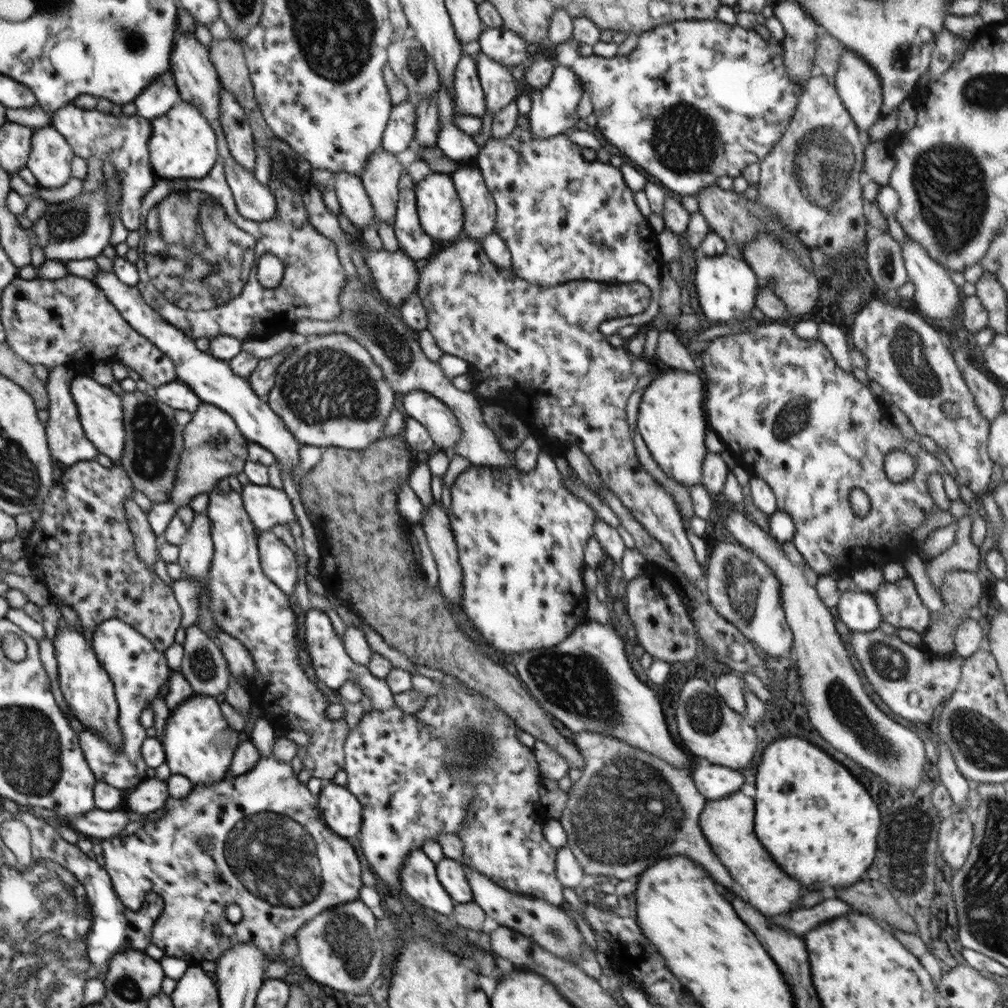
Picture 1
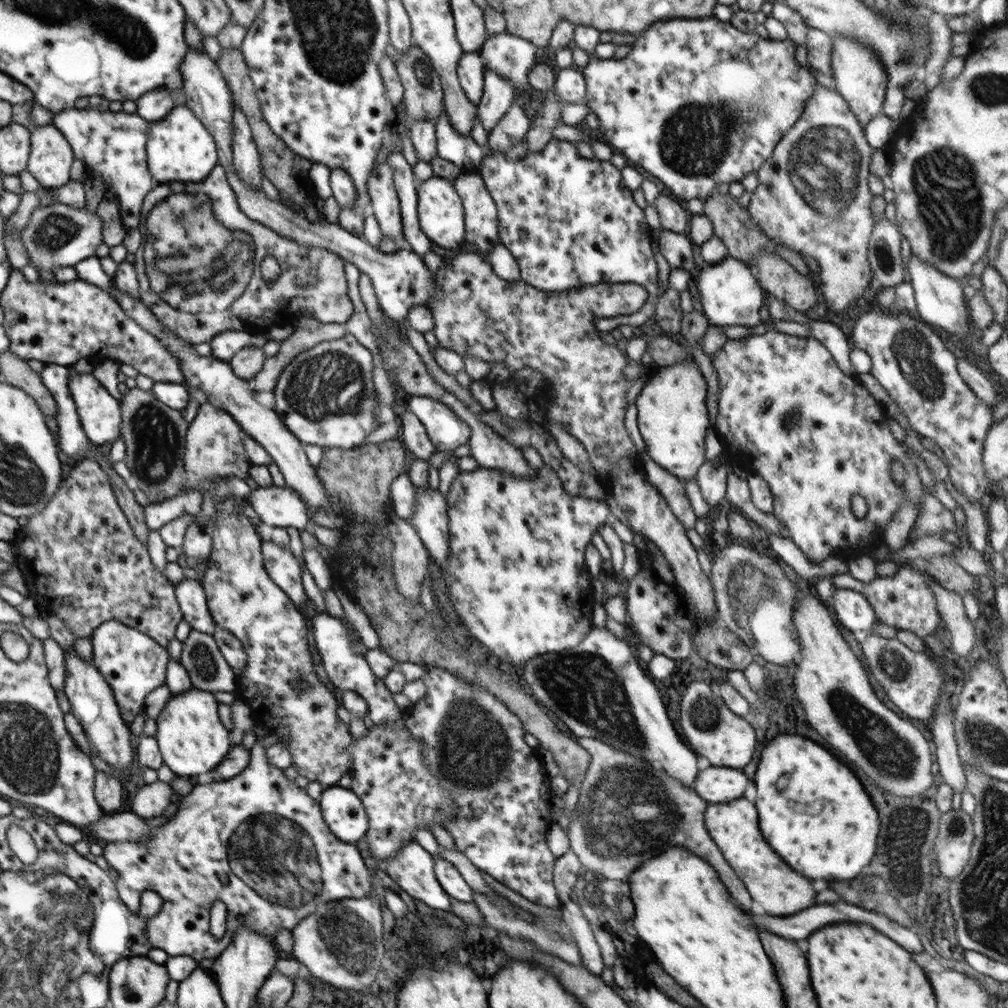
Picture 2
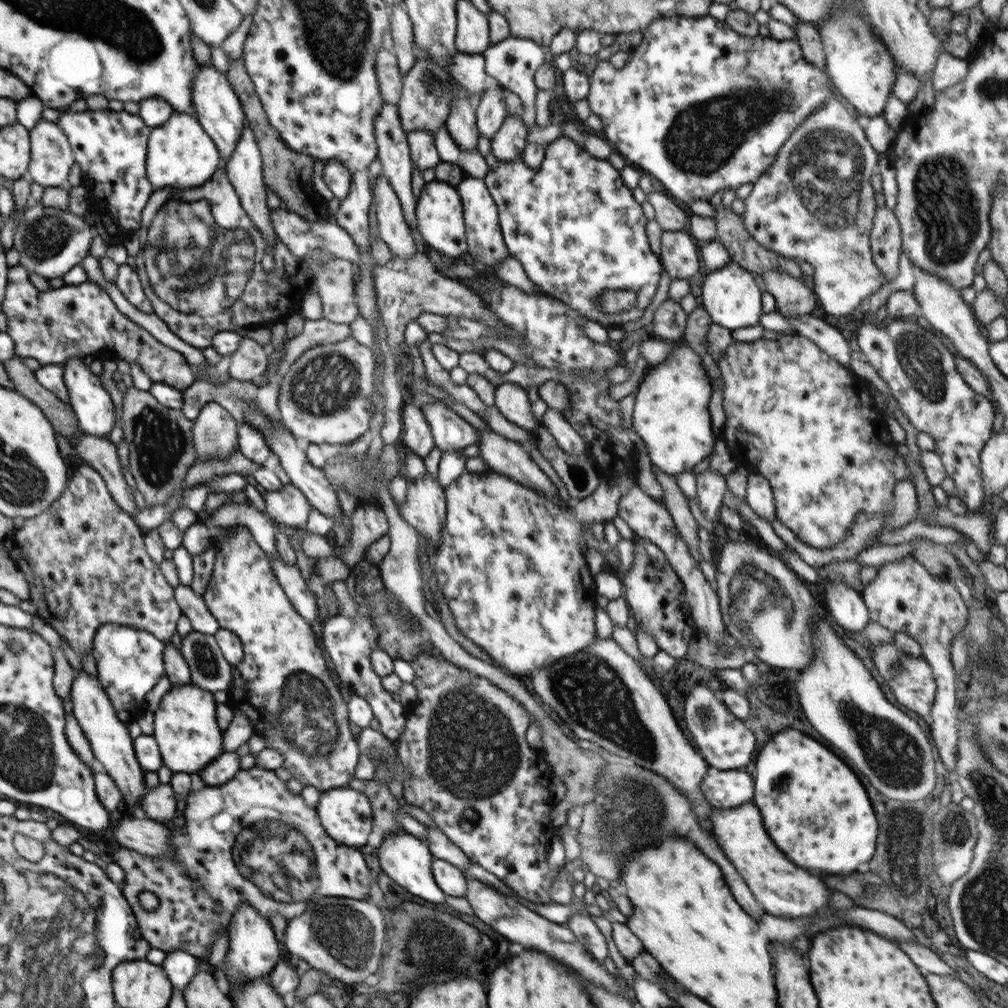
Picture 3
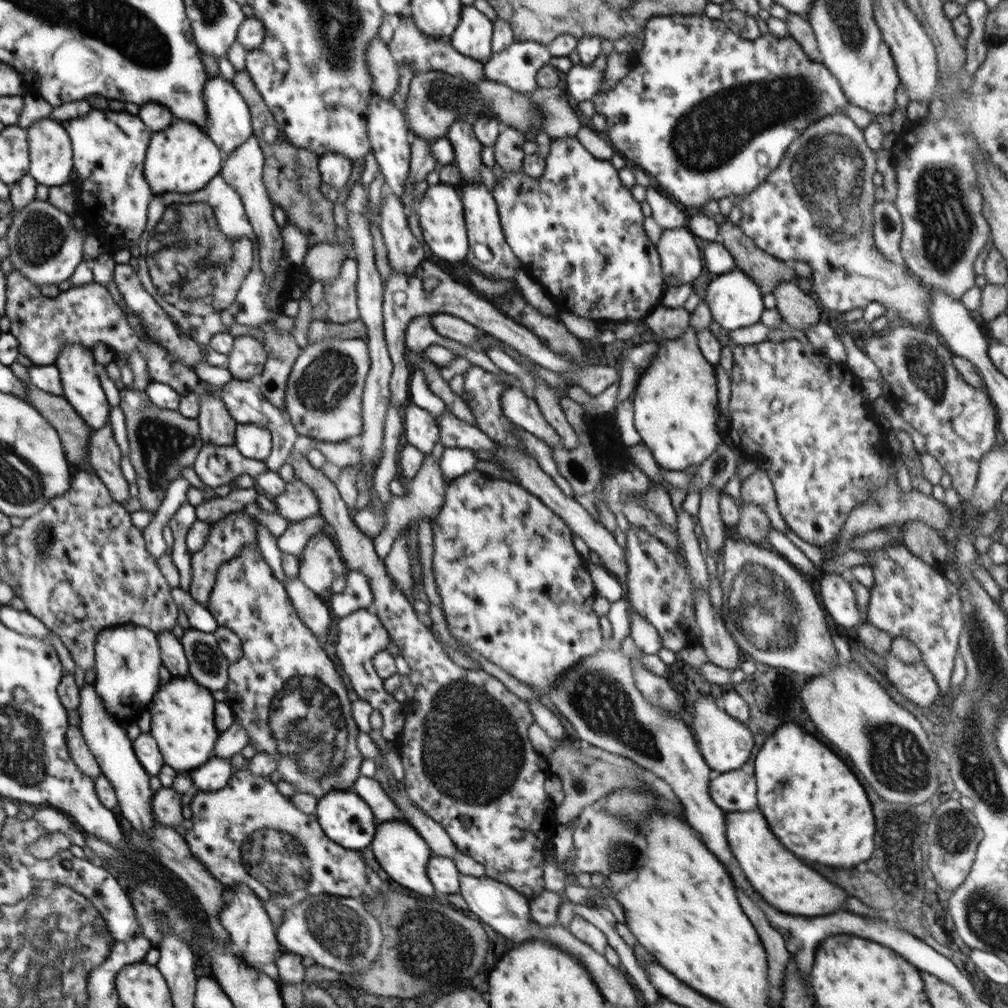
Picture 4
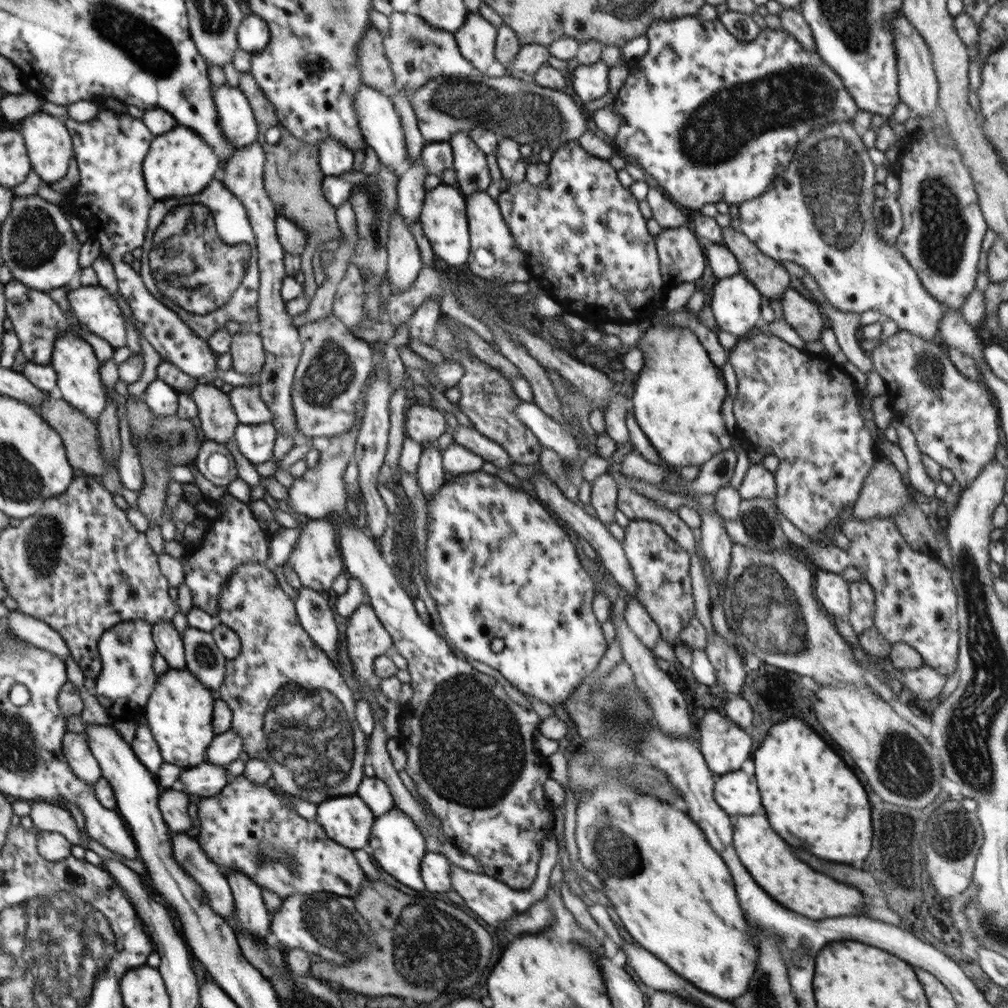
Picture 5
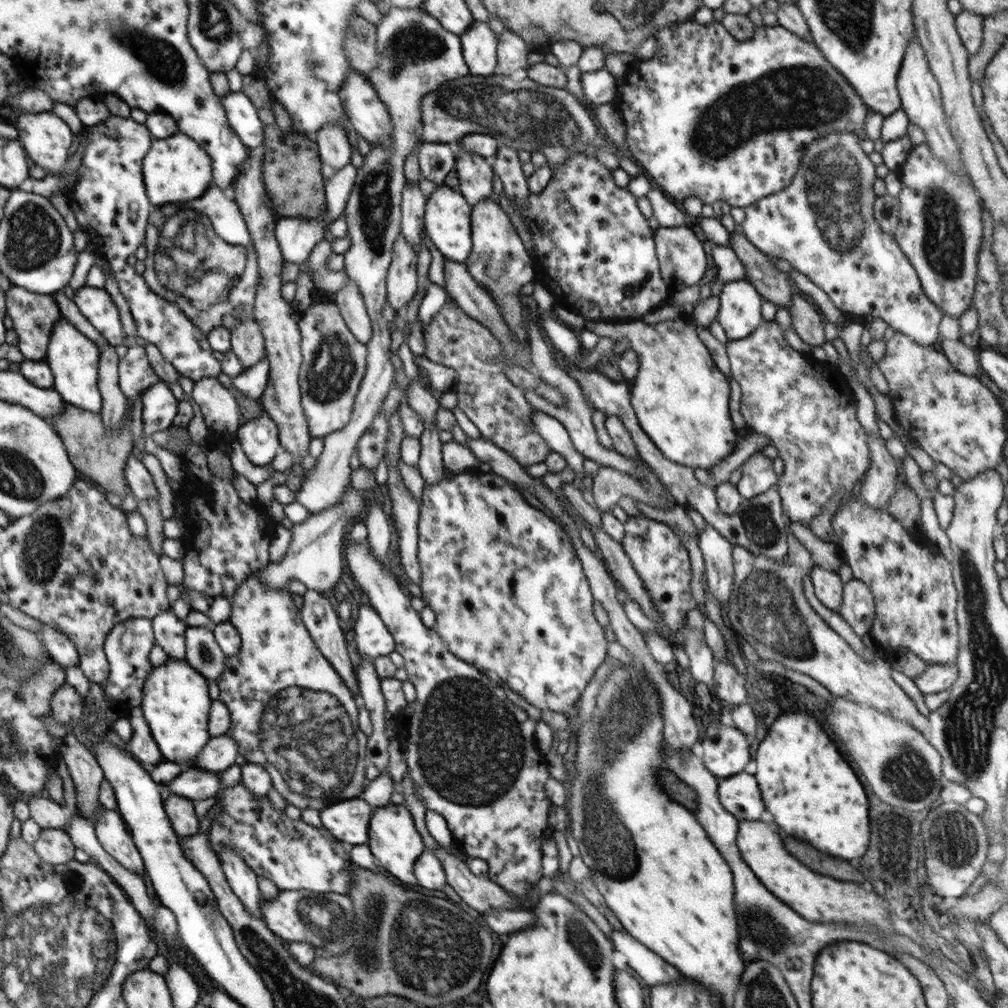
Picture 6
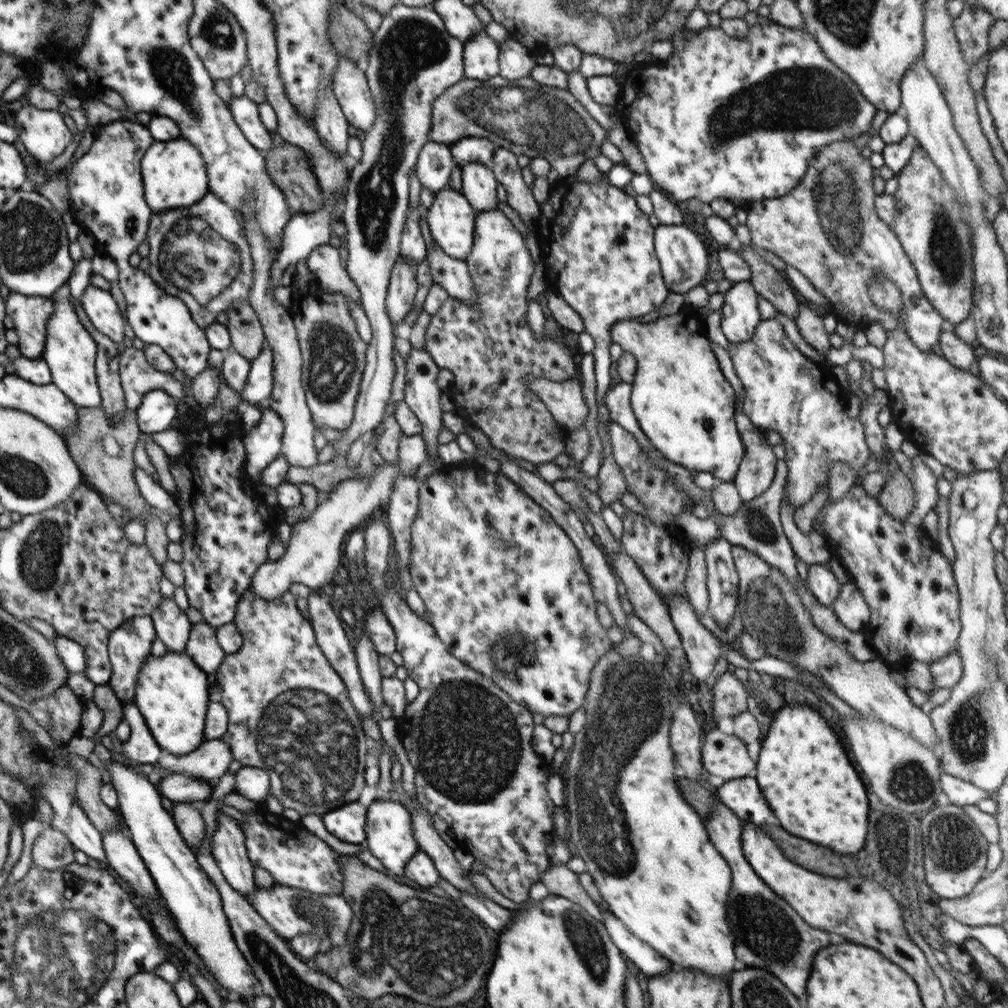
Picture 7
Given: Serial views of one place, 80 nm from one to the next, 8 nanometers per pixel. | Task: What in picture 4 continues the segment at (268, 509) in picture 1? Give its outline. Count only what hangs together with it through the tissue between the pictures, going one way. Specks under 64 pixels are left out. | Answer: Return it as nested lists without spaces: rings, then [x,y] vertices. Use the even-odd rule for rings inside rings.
[[[295,480],[285,486],[280,496],[275,496],[280,515],[288,522],[297,523],[313,516],[321,516],[319,496],[304,481]]]

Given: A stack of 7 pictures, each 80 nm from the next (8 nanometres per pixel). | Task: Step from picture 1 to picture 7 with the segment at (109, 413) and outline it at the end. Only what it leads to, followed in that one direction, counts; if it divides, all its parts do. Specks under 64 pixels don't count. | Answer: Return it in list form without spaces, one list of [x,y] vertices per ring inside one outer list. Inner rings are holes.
[[[68,282],[60,286],[52,297],[54,312],[48,317],[46,324],[46,346],[41,358],[51,370],[51,379],[78,408],[98,408],[101,406],[101,395],[95,373],[95,360],[98,346],[92,336],[85,330],[84,321],[76,315],[74,304],[70,302]]]

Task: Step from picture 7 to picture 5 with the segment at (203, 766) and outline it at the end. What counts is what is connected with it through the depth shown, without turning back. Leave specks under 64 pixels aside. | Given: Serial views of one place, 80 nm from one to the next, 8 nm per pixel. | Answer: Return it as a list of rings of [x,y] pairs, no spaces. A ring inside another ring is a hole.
[[[229,729],[214,737],[206,752],[206,763],[216,764],[218,767],[225,768],[238,759],[243,750],[242,737]]]

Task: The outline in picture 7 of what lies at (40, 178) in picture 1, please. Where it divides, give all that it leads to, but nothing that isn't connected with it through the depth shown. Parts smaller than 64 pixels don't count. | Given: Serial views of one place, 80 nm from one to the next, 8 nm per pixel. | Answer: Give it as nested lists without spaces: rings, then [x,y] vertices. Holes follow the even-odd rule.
[[[27,104],[17,111],[14,127],[17,129],[19,139],[26,147],[26,153],[42,164],[52,162],[72,142],[71,122],[58,110],[39,109]]]

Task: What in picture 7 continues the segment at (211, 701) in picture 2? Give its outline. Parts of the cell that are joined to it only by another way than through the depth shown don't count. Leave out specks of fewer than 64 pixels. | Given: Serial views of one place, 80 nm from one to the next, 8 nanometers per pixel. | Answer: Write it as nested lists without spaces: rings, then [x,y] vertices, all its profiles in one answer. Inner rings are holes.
[[[167,650],[163,656],[150,655],[144,661],[136,679],[133,702],[160,749],[174,756],[186,756],[206,741],[204,729],[209,695],[207,674],[188,653]]]

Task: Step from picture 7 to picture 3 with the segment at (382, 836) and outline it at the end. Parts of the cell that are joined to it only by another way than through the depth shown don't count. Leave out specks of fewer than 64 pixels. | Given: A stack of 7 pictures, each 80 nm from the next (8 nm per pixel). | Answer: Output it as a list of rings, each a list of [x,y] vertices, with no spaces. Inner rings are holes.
[[[398,829],[388,833],[388,836],[377,847],[380,866],[394,882],[400,884],[410,894],[420,896],[424,900],[433,904],[444,904],[446,893],[436,885],[432,875],[433,854],[429,851],[429,846],[420,837]]]

